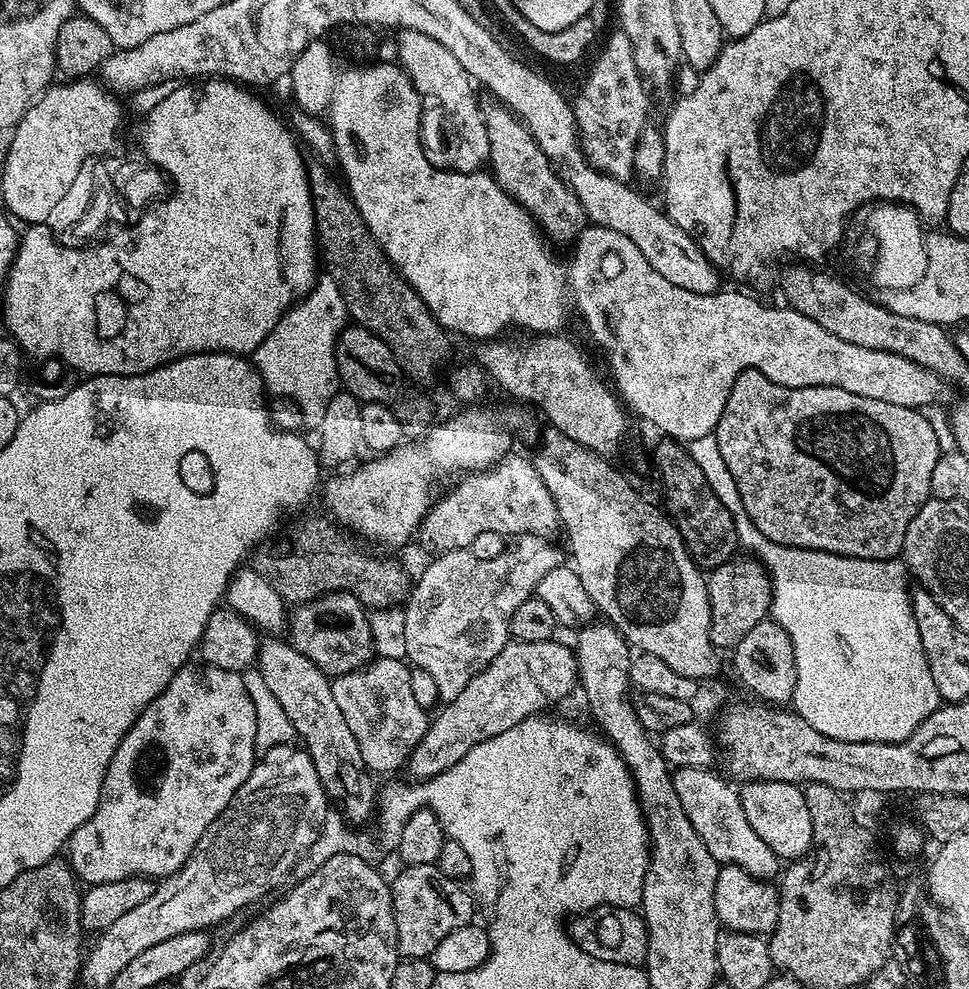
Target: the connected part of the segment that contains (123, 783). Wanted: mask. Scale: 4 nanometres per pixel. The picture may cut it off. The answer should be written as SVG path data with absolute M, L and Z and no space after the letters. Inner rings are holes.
M195 663L180 668L166 690L142 710L118 750L114 750L114 758L110 758L94 814L68 840L66 859L85 885L118 882L131 876L171 876L187 862L198 838L226 810L242 782L250 778L258 759L256 714L243 675Z

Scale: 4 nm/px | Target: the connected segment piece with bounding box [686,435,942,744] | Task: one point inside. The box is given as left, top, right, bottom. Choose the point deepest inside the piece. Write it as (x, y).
(863, 675)

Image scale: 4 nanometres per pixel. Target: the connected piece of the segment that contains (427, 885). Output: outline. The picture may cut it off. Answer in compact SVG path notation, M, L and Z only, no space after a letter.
M413 864L401 867L396 877L391 877L392 909L396 923L396 945L401 957L409 960L422 960L431 957L434 946L458 930L458 926L473 923L472 900L474 896L468 892L459 880L451 880L436 864Z

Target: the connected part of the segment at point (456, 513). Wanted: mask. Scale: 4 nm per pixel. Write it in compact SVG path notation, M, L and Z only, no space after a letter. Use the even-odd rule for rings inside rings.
M509 454L503 460L484 469L483 472L469 472L455 481L456 485L437 499L429 508L419 539L424 539L437 553L454 548L473 547L472 543L483 532L497 532L500 536L546 536L555 537L561 527L560 511L546 490L546 482L538 474L531 459Z

